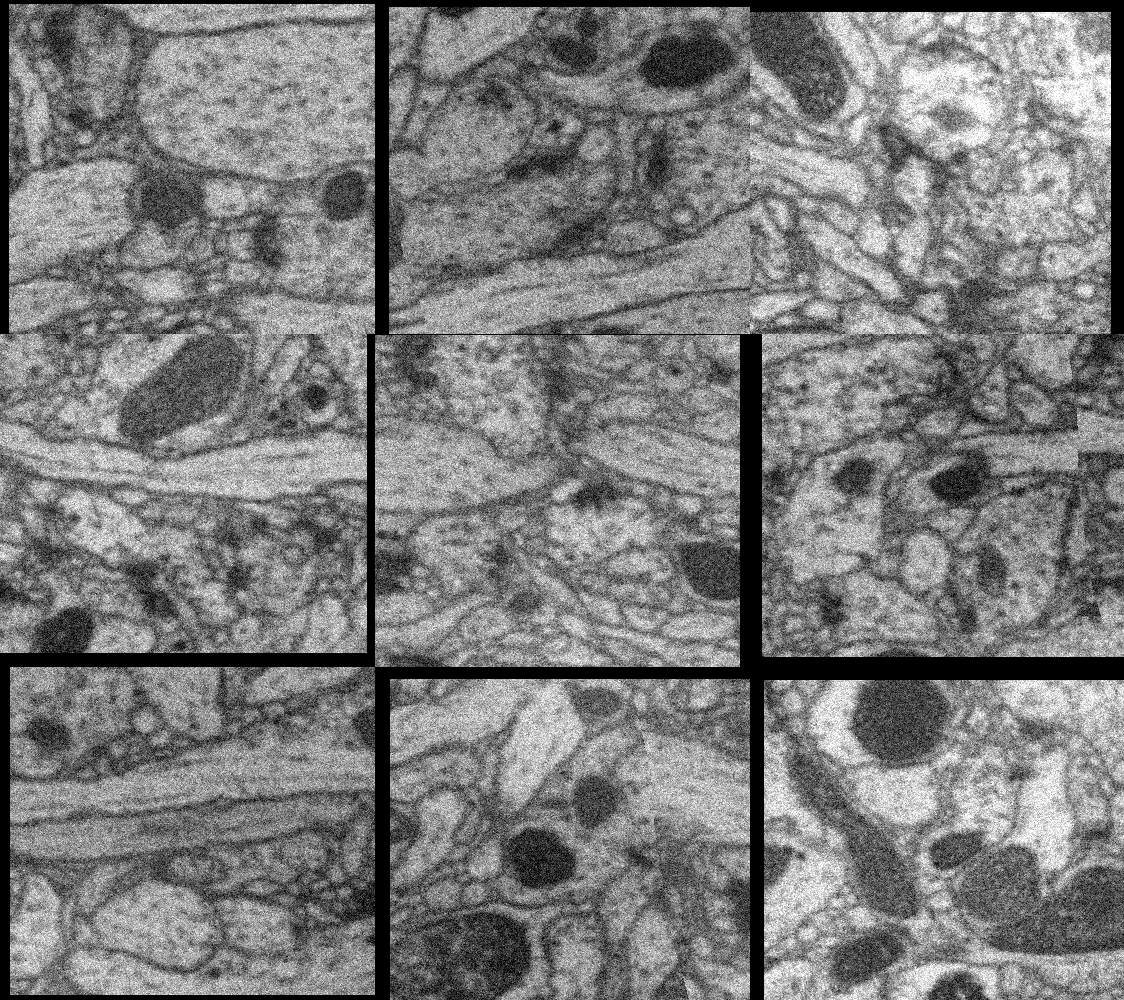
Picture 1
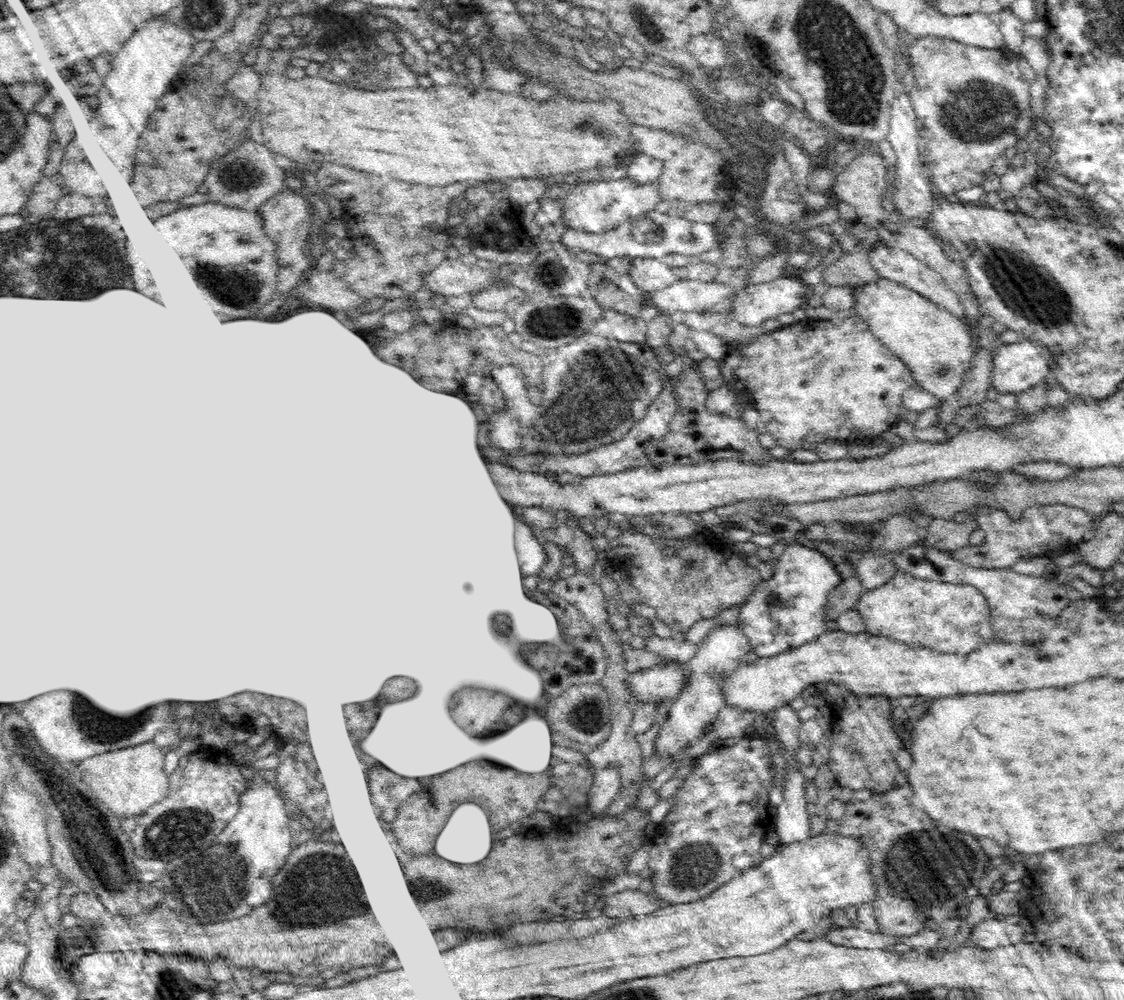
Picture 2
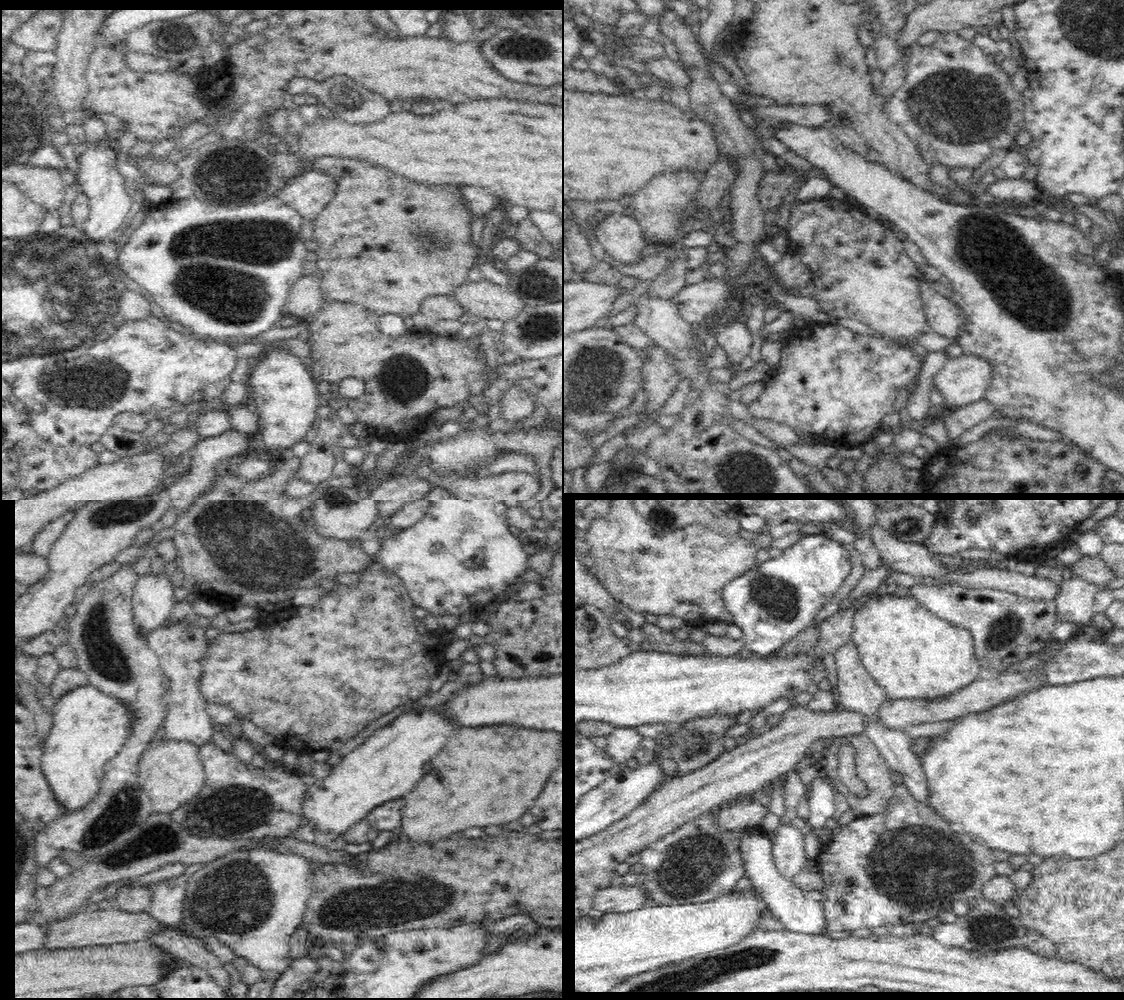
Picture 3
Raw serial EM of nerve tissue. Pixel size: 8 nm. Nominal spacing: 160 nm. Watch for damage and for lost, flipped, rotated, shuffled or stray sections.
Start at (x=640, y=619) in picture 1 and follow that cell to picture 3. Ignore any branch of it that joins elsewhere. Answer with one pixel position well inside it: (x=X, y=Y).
(x=621, y=236)

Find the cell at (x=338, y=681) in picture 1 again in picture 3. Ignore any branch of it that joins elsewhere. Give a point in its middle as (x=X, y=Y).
(x=966, y=378)

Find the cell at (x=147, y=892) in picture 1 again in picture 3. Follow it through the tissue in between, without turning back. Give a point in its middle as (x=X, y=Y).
(x=911, y=654)

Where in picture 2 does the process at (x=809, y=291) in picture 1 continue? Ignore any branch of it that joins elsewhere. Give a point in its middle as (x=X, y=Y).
(x=760, y=302)

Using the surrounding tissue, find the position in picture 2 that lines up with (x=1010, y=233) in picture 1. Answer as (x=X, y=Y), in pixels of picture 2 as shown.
(x=1043, y=226)

